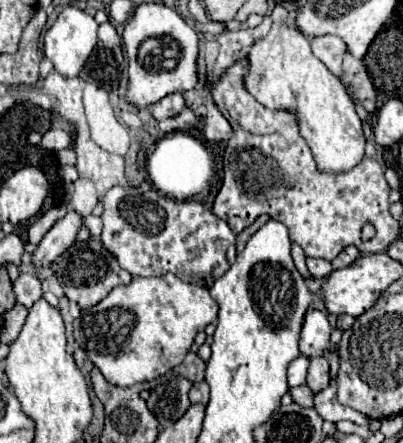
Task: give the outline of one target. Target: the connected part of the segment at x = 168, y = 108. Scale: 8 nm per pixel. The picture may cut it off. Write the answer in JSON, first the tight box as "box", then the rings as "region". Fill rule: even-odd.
{"box":[148,92,184,120],"region":[[[176,92],[172,96],[164,96],[164,100],[158,100],[148,110],[156,120],[164,120],[164,118],[176,116],[182,108],[184,108],[184,98],[182,98],[182,94]]]}

